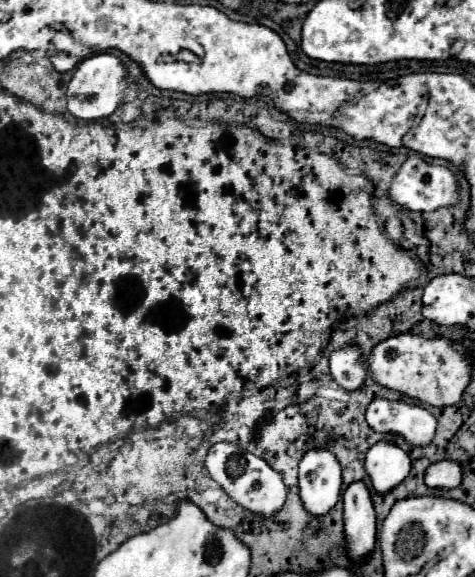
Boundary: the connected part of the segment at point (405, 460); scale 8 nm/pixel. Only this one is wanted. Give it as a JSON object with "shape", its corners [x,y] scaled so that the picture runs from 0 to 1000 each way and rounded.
{"shape":[[[819,764],[789,768],[768,789],[768,813],[794,854],[815,854],[840,841],[865,813],[861,789]]]}

